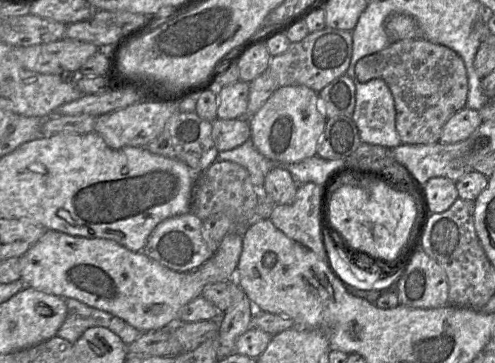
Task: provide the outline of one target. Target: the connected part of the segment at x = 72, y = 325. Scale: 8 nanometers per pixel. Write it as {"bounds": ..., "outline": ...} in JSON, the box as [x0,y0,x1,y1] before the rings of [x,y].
{"bounds":[57,298,143,345],"outline":[[[72,298],[65,299],[67,315],[57,332],[57,336],[74,343],[90,327],[103,326],[117,334],[124,344],[129,345],[143,332],[123,319],[100,309],[90,307]]]}

